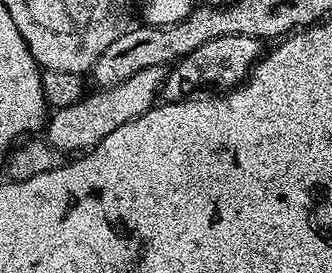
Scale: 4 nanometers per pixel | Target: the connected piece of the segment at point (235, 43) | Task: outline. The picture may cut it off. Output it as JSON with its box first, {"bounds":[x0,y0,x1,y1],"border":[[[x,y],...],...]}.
{"bounds":[161,34,264,102],"border":[[[228,34],[220,38],[212,38],[212,42],[204,42],[204,46],[196,46],[192,54],[177,61],[167,71],[166,81],[162,84],[161,99],[166,102],[189,100],[199,88],[199,93],[206,94],[211,90],[229,90],[242,84],[250,71],[254,69],[264,52],[263,41],[252,38],[248,34]]]}

